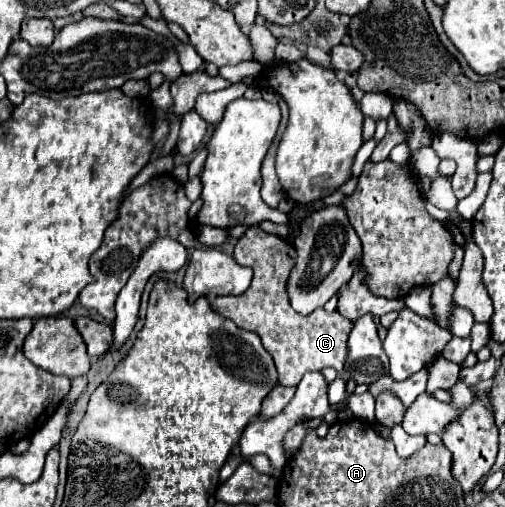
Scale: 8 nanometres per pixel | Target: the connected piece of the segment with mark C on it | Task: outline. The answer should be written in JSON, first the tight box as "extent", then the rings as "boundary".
{"extent":[211,225,353,387],"boundary":[[[259,225],[249,227],[247,233],[237,241],[235,253],[237,263],[243,263],[253,269],[253,281],[251,287],[243,295],[227,295],[217,297],[211,301],[211,307],[235,321],[239,327],[247,331],[255,331],[263,347],[271,353],[275,367],[279,371],[279,383],[297,387],[299,379],[303,379],[309,371],[321,371],[325,367],[337,369],[338,374],[344,373],[345,361],[347,361],[347,339],[353,327],[351,319],[345,319],[339,311],[327,313],[325,309],[317,309],[315,313],[303,317],[299,315],[287,295],[287,279],[291,269],[295,267],[297,251],[295,247],[281,237],[269,235],[259,229]]]}

